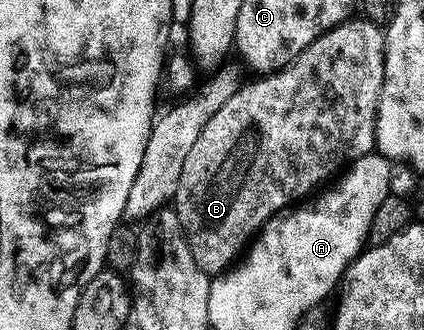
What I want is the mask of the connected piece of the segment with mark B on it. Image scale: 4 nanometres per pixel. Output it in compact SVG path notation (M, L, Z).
M363 16L351 17L312 40L300 56L281 70L242 84L207 122L184 162L172 201L186 243L205 274L217 276L229 270L268 219L309 199L351 163L375 153L385 47L386 35L381 25Z

